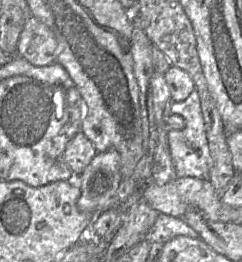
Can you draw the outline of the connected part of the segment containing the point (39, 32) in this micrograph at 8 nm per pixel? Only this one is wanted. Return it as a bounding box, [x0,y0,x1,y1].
[17,16,58,67]

